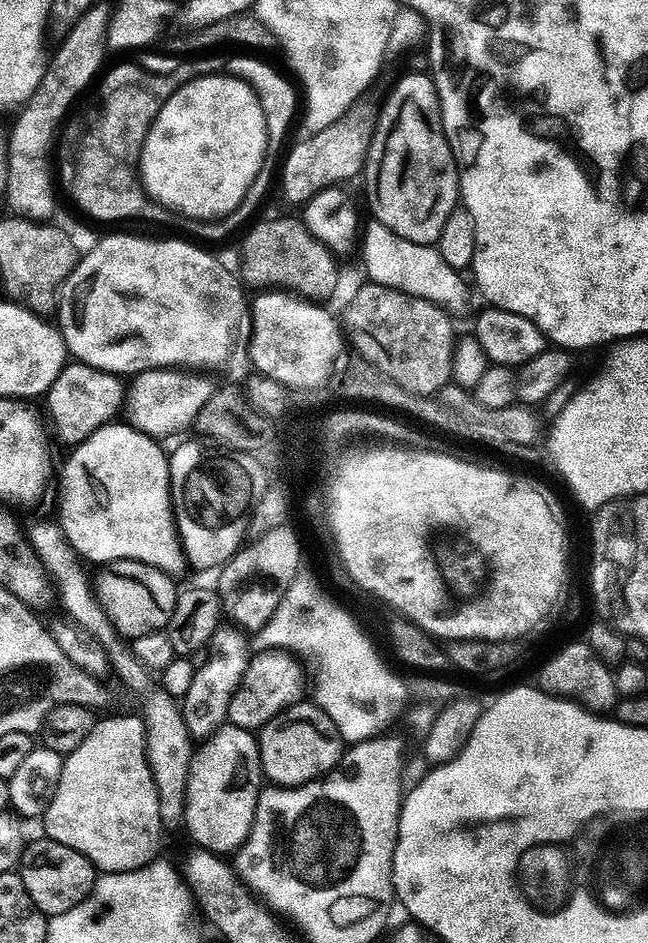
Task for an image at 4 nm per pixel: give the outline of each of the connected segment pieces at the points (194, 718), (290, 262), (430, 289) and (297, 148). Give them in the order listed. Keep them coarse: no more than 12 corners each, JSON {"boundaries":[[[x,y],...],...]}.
{"boundaries":[[[217,628],[182,697],[186,730],[207,741],[226,723],[250,653]],[[303,219],[243,233],[239,272],[256,290],[324,302],[337,257]],[[377,220],[358,250],[369,281],[465,308],[461,275],[435,245]],[[359,110],[287,149],[280,188],[303,206],[363,173],[373,125]]]}

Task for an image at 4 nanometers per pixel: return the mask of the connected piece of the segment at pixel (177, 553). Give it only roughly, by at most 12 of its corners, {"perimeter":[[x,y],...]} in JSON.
{"perimeter":[[94,430],[60,472],[58,523],[85,561],[182,565],[169,453]]}

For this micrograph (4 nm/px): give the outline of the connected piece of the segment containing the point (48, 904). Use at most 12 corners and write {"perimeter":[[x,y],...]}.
{"perimeter":[[47,838],[19,856],[26,894],[51,918],[90,894],[98,869]]}

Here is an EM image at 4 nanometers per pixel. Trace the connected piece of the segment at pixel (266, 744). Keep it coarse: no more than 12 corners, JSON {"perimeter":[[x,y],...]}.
{"perimeter":[[313,702],[258,729],[260,771],[278,788],[326,776],[346,751]]}

